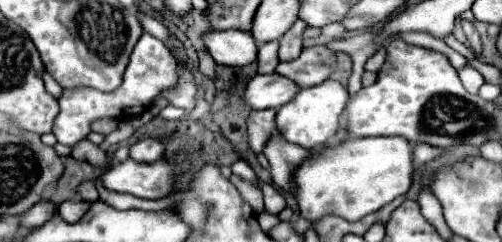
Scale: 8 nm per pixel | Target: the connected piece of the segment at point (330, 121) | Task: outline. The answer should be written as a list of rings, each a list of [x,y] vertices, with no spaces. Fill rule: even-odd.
[[[328,79],[326,83],[322,85],[316,85],[316,87],[308,87],[308,89],[302,89],[294,101],[286,103],[284,107],[278,109],[276,113],[276,125],[278,125],[278,131],[284,135],[286,141],[290,143],[296,143],[296,145],[302,145],[304,149],[316,149],[324,143],[328,143],[338,127],[340,127],[340,115],[342,115],[342,109],[348,101],[348,91],[346,87],[342,87],[338,81],[334,79]]]

